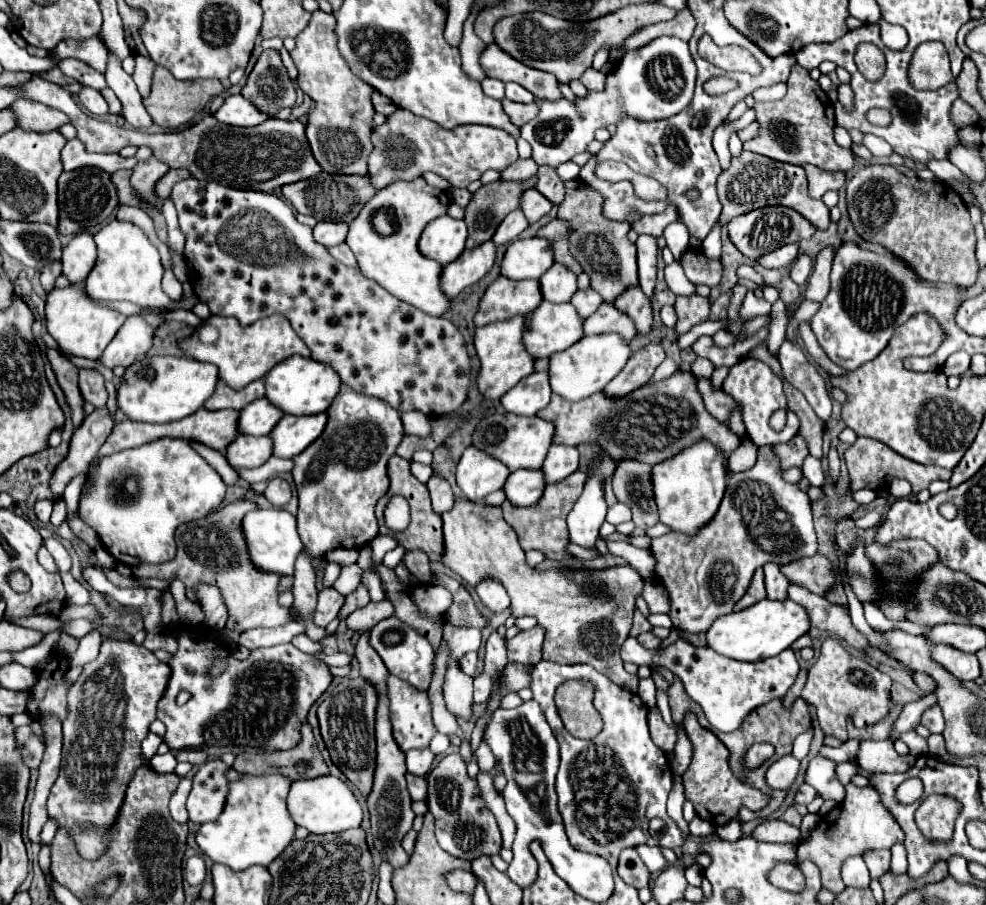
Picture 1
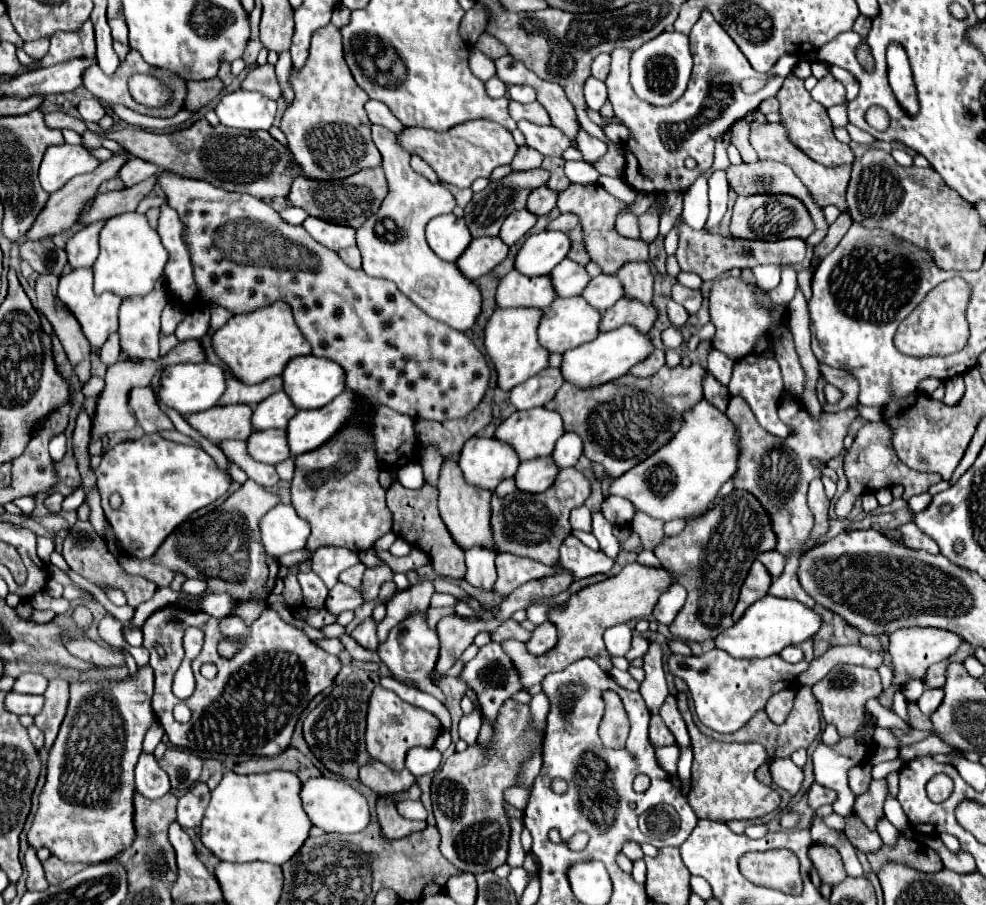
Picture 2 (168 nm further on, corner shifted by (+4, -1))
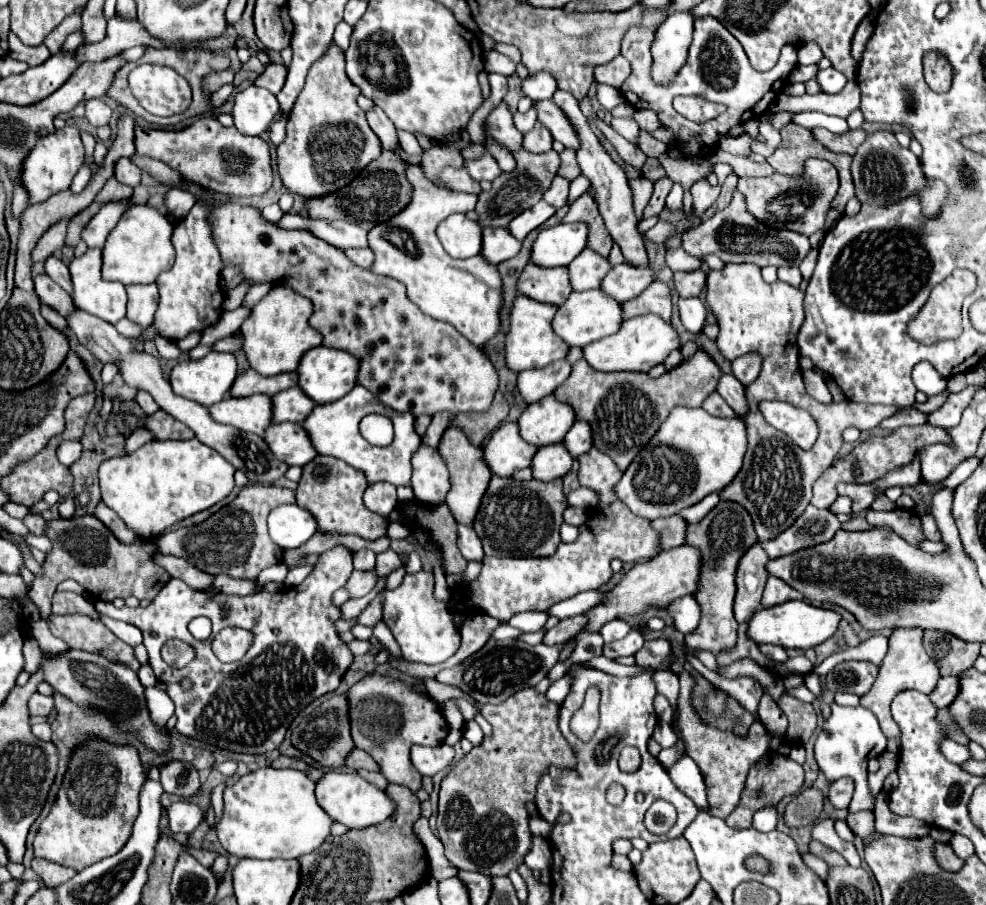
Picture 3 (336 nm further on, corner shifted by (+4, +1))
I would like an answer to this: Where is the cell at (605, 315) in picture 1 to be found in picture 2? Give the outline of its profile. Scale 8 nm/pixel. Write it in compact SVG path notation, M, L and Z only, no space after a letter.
M622 298L602 314L600 320L600 330L614 330L618 326L630 324L638 328L642 334L646 334L656 320L656 310L654 306L644 306L642 302L634 302L628 298Z

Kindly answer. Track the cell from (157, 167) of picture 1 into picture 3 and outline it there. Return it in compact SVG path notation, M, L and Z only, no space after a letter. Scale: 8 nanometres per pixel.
M122 158L122 160L118 160L114 164L114 176L116 176L116 180L122 182L122 184L128 184L132 188L140 184L140 174L142 174L142 170L136 168L130 162L130 158Z

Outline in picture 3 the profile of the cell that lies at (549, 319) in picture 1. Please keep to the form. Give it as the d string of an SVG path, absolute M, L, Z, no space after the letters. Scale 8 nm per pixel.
M596 288L586 292L572 292L570 298L560 306L560 312L556 312L552 326L554 332L562 336L564 342L568 342L568 346L588 346L590 342L618 332L622 322L622 304L608 296L604 290Z

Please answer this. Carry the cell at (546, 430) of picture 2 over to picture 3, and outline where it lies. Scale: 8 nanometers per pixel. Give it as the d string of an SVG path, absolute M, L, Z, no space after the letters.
M554 394L544 396L540 402L530 404L518 420L524 440L536 446L562 442L574 422L576 422L574 408L566 402L556 400Z

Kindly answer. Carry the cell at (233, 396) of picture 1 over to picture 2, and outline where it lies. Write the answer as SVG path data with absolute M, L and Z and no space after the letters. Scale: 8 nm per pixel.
M280 376L268 378L268 380L254 384L254 386L242 384L236 378L228 378L226 380L226 392L218 400L218 404L220 406L226 406L226 404L250 404L250 406L254 406L254 402L262 402L264 398L268 398L276 390L282 390Z

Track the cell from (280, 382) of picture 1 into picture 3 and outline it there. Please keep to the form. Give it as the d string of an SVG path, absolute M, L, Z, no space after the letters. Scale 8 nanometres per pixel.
M318 346L308 350L302 356L302 362L298 366L298 376L300 376L300 388L316 400L316 404L326 404L326 402L336 402L338 398L346 396L354 386L356 386L356 376L358 376L358 360L346 352L346 350L336 350L336 348L326 348Z

